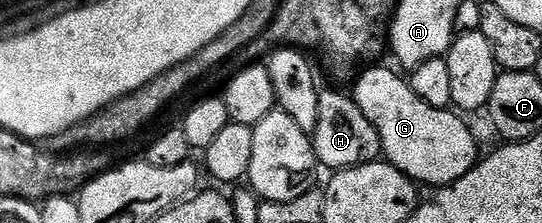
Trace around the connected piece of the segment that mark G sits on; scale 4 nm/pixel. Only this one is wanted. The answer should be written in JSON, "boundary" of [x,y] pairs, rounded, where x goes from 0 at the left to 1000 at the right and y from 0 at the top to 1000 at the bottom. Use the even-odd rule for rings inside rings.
{"boundary":[[[677,305],[661,336],[651,435],[681,556],[696,574],[707,650],[705,704],[747,794],[782,839],[815,843],[851,807],[887,709],[875,592],[847,534],[852,525],[838,489],[815,493],[784,466],[745,336],[742,350],[721,314],[692,309],[699,305]]]}

